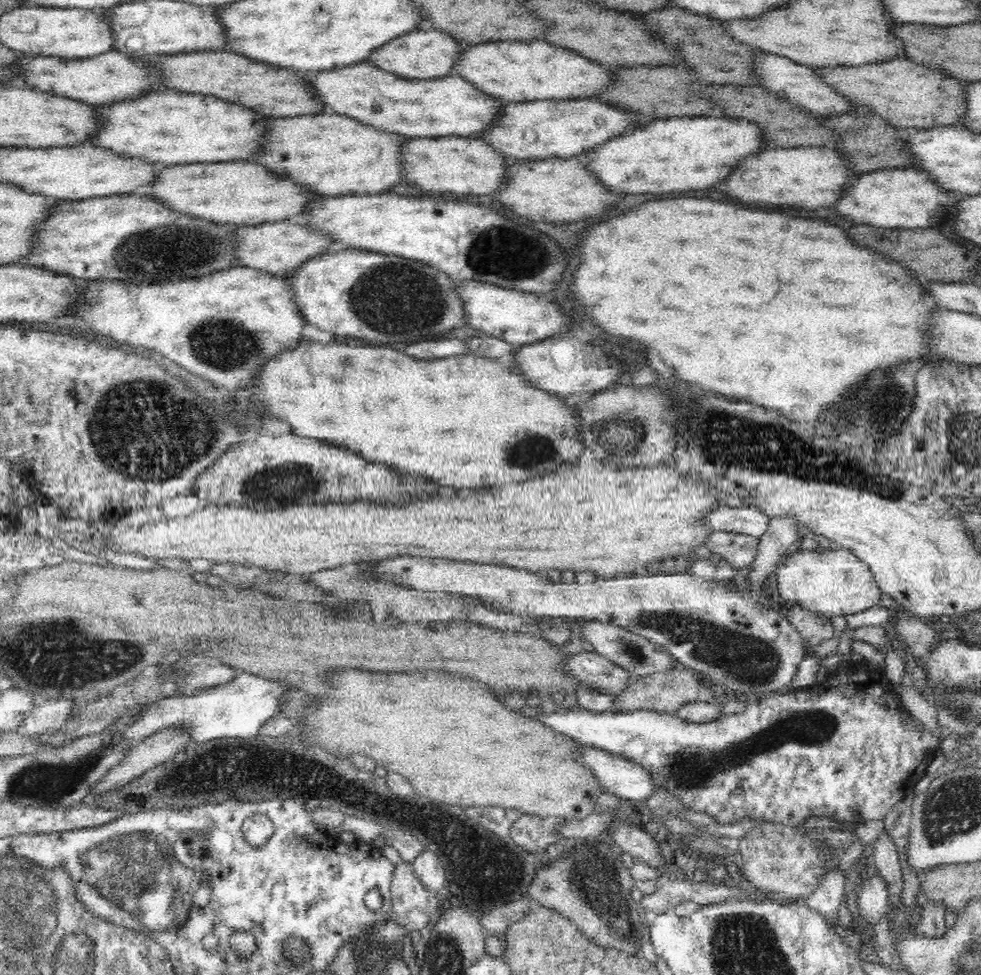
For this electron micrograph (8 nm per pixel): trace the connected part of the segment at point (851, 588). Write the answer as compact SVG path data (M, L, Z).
M834 546L831 550L791 550L785 565L777 569L777 590L786 607L794 602L824 616L856 614L876 607L882 598L872 569L851 548Z

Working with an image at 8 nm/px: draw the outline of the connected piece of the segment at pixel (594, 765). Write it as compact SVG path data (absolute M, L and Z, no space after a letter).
M593 747L584 750L582 761L600 783L621 800L645 801L662 789L644 766Z

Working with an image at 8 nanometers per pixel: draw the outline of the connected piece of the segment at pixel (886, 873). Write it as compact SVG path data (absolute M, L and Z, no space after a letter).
M883 831L876 840L872 864L878 867L878 873L887 882L890 893L889 902L897 903L901 899L903 889L898 850L896 850L896 844L888 832Z

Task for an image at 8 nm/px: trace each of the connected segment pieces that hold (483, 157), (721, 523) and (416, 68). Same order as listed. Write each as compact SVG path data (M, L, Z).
M456 135L436 138L411 137L411 139L405 144L403 160L405 160L405 178L407 178L406 182L410 185L415 184L417 188L420 188L422 191L428 192L434 196L446 194L448 192L457 193L459 196L462 196L462 194L475 194L476 196L484 196L484 194L491 195L496 191L503 191L507 185L507 174L505 172L508 170L510 164L515 162L512 158L505 156L503 152L496 150L489 142L487 142L487 140L484 140L481 136L459 137Z
M732 504L732 507L724 505L709 512L708 521L714 531L737 532L760 538L768 531L771 519L759 509Z
M426 27L383 44L378 52L369 56L368 61L373 62L378 68L394 72L404 78L430 80L455 74L459 54L464 50L466 50L464 41L447 32Z

